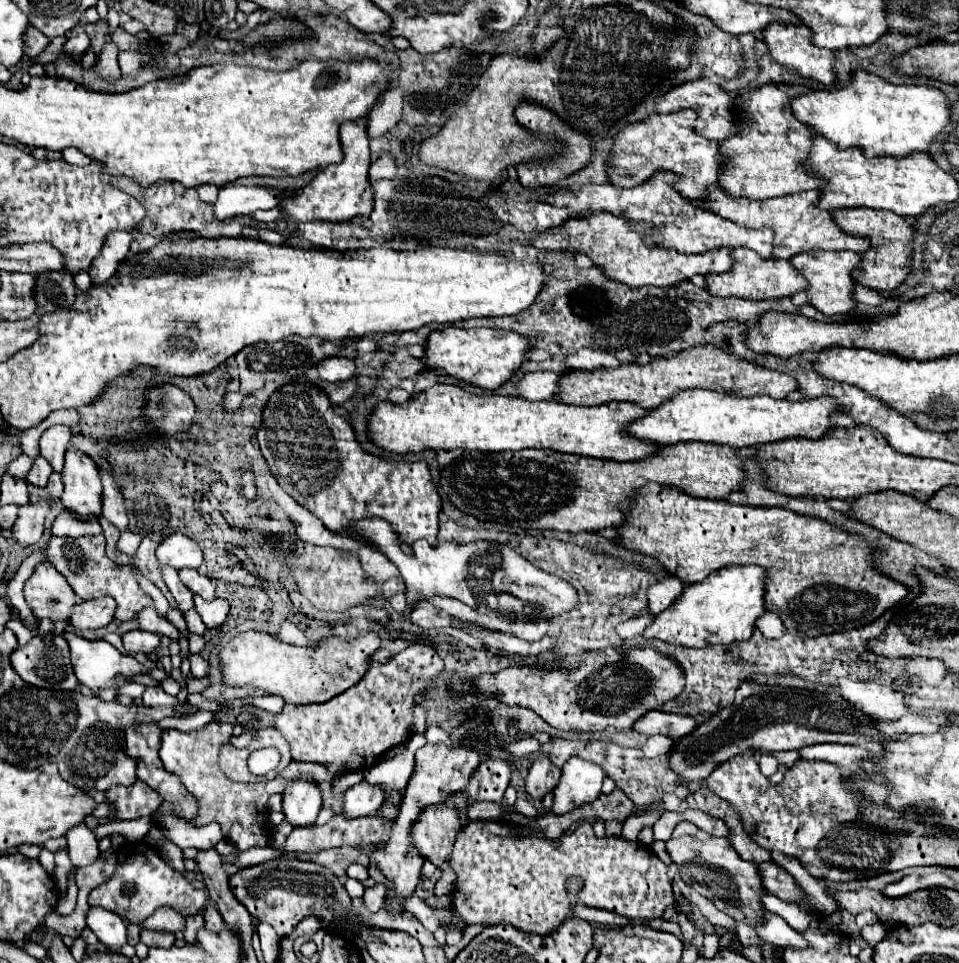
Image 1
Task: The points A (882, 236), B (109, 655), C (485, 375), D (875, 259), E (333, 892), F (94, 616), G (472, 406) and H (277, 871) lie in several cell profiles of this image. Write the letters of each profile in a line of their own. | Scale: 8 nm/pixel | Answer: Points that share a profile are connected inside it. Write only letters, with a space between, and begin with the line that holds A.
A D
B
C
E H
F
G

